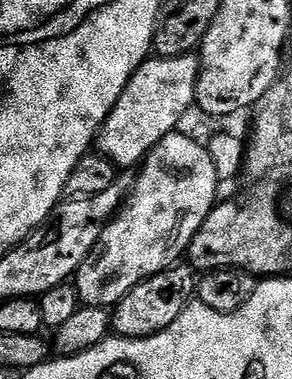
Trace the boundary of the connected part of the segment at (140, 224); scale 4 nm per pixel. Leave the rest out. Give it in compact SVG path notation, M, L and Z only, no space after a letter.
M173 130L152 147L139 169L140 177L136 180L136 189L132 197L119 209L118 215L109 220L103 233L102 242L106 250L100 257L95 257L96 264L86 262L74 277L74 287L85 305L107 309L115 306L121 299L130 295L134 288L144 280L173 267L190 247L199 228L206 222L218 203L216 191L222 187L222 181L215 172L207 147L203 143L191 140L181 130Z

